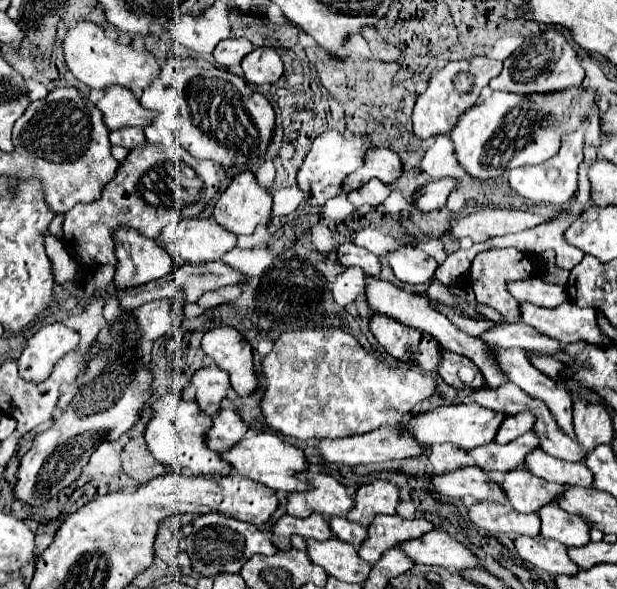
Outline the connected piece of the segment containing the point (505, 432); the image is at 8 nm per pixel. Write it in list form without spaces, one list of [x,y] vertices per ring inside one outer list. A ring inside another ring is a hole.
[[[522,412],[522,414],[516,414],[516,416],[508,416],[502,422],[502,426],[500,426],[498,434],[496,434],[496,442],[498,444],[512,442],[514,438],[530,432],[532,426],[534,426],[534,422],[536,422],[536,418],[530,412]]]

